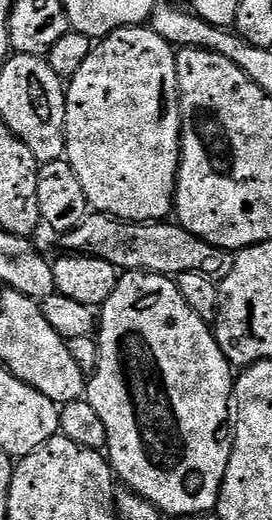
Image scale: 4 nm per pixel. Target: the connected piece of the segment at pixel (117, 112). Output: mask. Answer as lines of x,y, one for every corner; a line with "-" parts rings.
146,25
124,26
122,30
102,39
92,49
91,54
77,68
77,72
66,83
67,111
65,112
65,133
67,135
67,153
65,160
77,172
77,180
81,180
81,188
85,188
87,205
92,211
109,214
124,222
161,222
172,213
175,204
175,181
179,179
179,135
181,119
179,117
179,81
177,80
177,64
175,63
176,47
171,46
157,32

